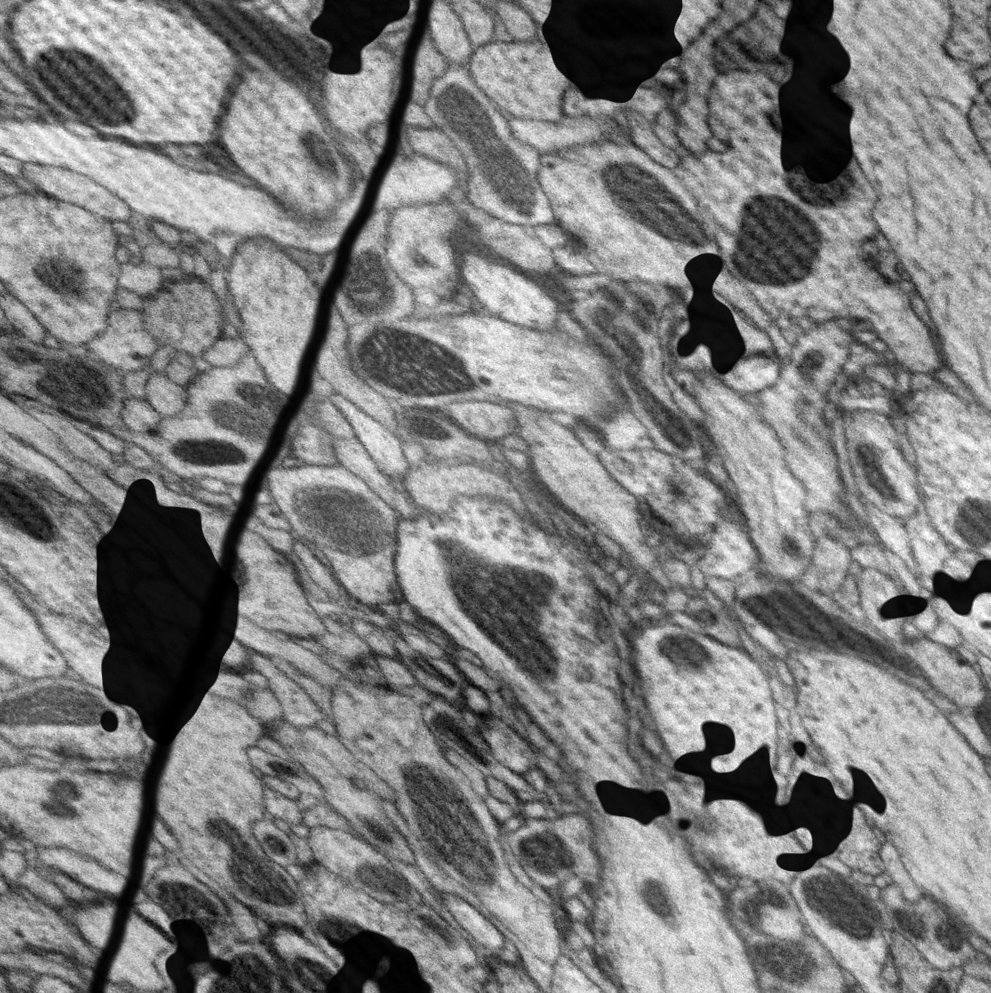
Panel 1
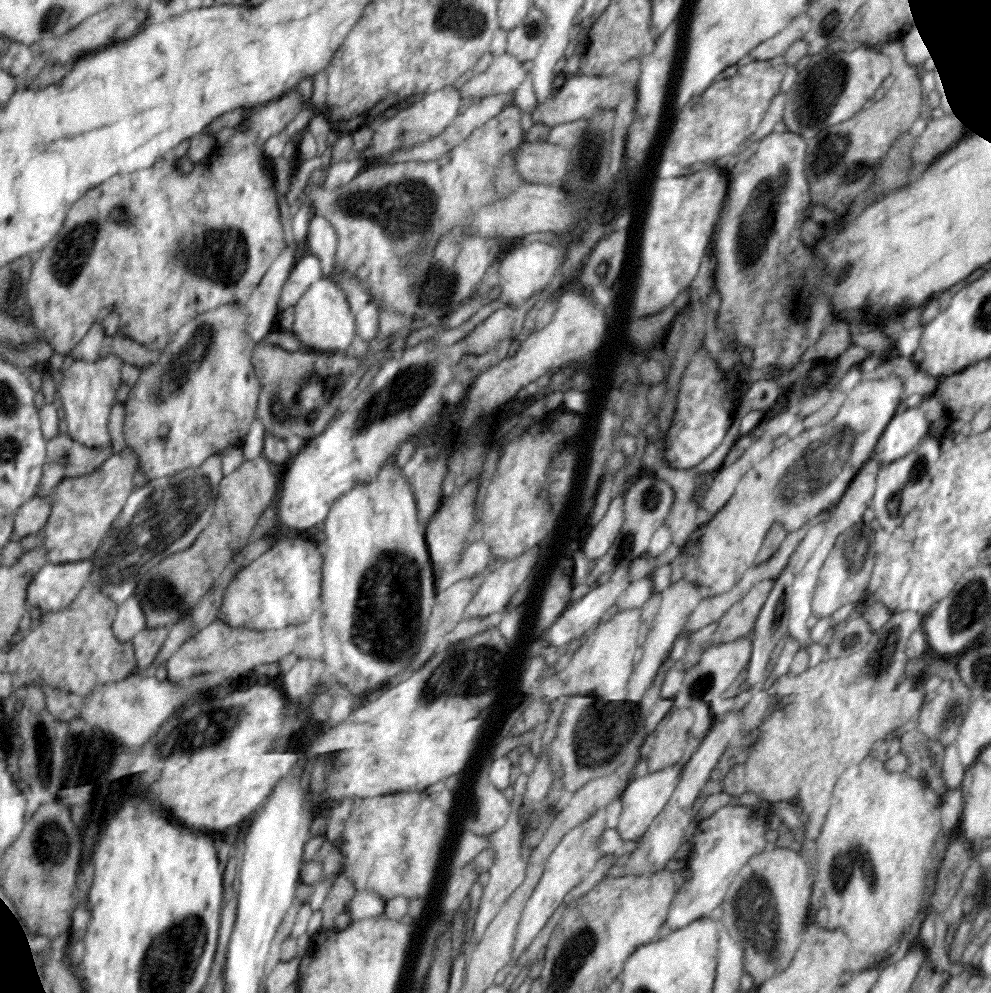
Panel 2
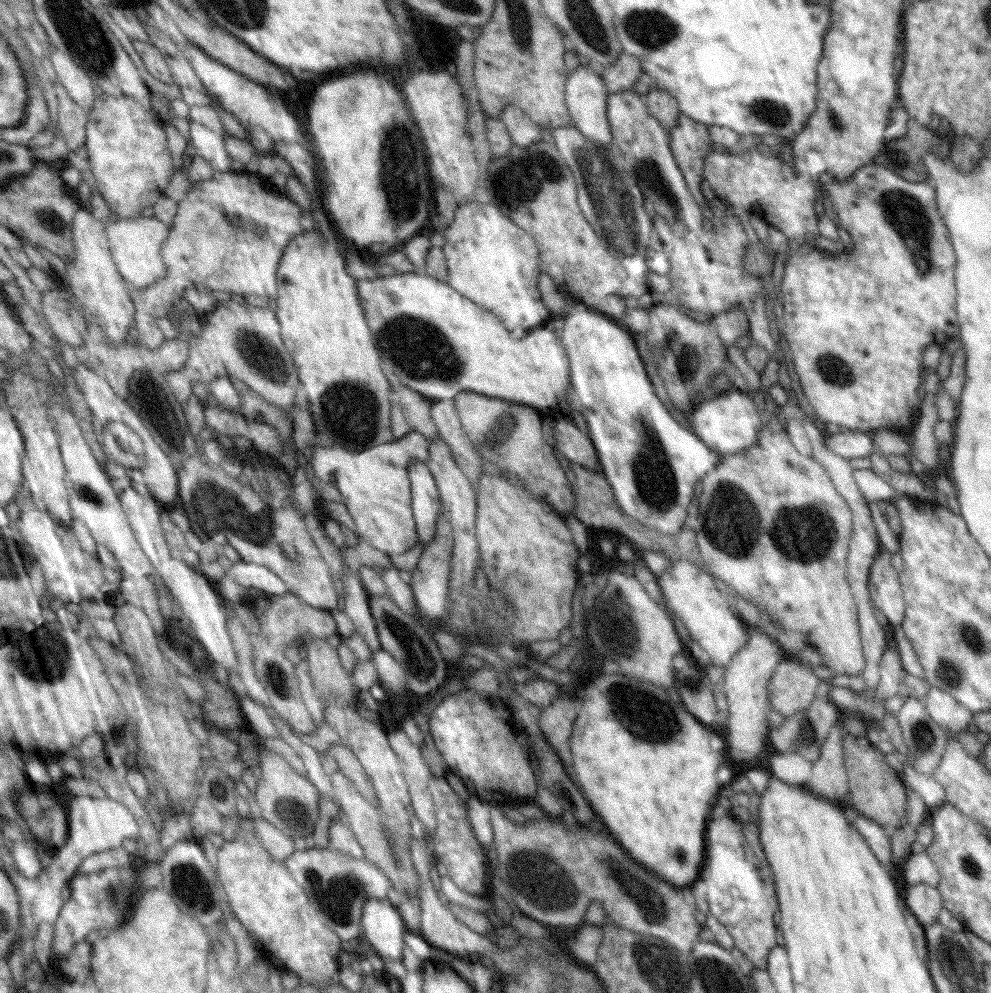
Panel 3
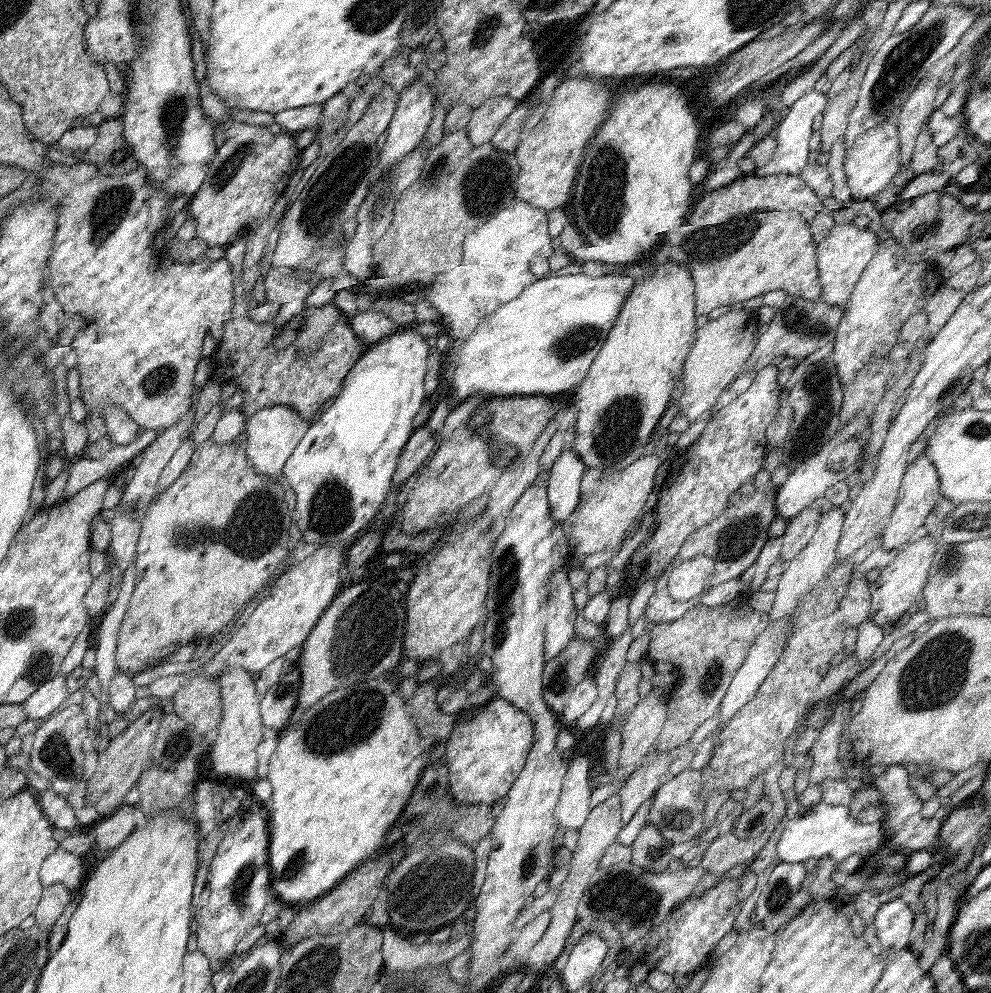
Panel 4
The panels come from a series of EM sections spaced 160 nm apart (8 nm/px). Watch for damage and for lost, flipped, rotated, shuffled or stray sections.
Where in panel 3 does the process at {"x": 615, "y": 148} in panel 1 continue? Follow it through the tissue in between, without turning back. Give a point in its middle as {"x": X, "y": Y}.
{"x": 707, "y": 275}

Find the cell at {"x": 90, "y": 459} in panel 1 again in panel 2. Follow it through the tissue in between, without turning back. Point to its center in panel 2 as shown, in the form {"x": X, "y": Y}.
{"x": 507, "y": 873}

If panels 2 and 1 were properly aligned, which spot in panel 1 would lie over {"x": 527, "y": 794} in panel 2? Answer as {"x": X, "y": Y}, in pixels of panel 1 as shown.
{"x": 205, "y": 504}

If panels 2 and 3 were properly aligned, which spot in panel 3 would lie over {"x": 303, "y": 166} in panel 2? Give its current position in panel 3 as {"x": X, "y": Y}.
{"x": 889, "y": 461}

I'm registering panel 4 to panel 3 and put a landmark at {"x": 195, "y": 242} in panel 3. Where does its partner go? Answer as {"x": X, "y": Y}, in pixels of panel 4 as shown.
{"x": 781, "y": 247}

